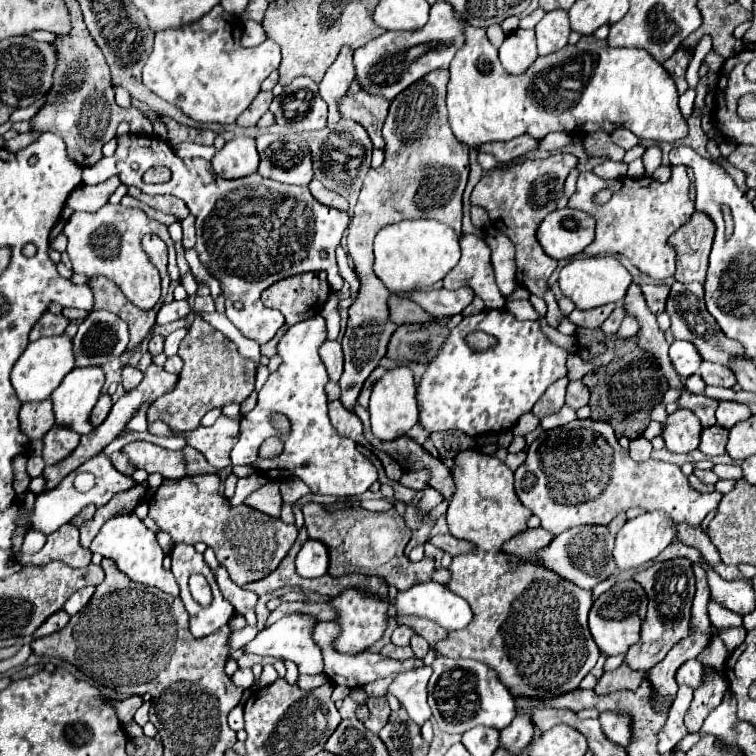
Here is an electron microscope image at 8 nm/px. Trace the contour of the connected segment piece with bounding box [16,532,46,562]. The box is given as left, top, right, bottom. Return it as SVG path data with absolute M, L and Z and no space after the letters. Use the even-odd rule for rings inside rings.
M30 532L24 542L22 542L22 548L20 552L16 552L16 562L20 562L20 556L22 554L32 554L32 552L38 552L46 542L46 536L42 536L40 532Z

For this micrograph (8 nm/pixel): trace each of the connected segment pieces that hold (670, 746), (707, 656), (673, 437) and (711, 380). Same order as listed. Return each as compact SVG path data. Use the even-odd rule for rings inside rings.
M690 686L678 688L678 694L670 706L666 724L658 732L658 752L660 754L672 752L676 748L676 744L688 734L686 724L684 724L684 716L686 716L690 702L692 702L692 694L694 694L694 688L690 688Z
M712 638L710 644L708 644L708 646L702 650L702 654L698 656L698 660L700 660L702 664L714 666L716 670L722 672L724 666L726 666L728 656L730 656L730 652L728 652L726 646L722 644L722 640L720 640L720 638Z
M676 410L668 416L662 438L670 452L692 452L700 444L700 420L690 410Z
M702 362L700 366L700 376L706 384L710 386L722 386L722 388L732 388L736 378L732 374L730 368L722 366L722 364L716 364L716 362Z

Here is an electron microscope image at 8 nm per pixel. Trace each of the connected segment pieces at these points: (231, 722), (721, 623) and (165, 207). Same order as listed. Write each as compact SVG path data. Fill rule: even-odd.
M236 706L234 710L230 710L230 714L228 714L228 726L232 728L232 730L242 730L242 726L244 726L244 720L242 720L242 706Z
M710 598L710 604L708 604L708 614L710 614L710 620L716 628L726 628L726 626L740 626L742 624L742 616L732 612L732 610L726 610L722 604L718 604L714 598Z
M128 188L128 194L134 196L134 198L138 198L138 200L142 200L144 204L160 210L160 212L174 214L174 216L178 216L180 220L188 216L188 206L186 206L180 198L176 198L176 196L148 196L148 194L138 192L136 188Z

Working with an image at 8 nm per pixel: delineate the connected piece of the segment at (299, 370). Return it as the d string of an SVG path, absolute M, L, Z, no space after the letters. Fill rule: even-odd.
M318 314L310 320L298 322L278 342L278 356L282 364L272 372L258 392L256 408L240 420L240 440L232 450L232 464L252 464L272 480L286 480L290 476L300 478L310 486L314 494L330 494L336 498L350 498L364 494L376 480L374 464L356 448L350 438L338 436L328 418L328 400L324 386L328 384L328 372L320 360L320 346L326 342L326 320ZM270 412L282 412L292 422L290 436L282 436L284 450L274 458L260 458L258 450L262 442L276 434L270 424Z

